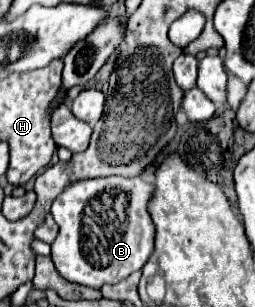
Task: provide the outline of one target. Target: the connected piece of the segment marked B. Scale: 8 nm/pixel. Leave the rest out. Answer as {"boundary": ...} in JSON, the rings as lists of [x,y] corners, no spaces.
{"boundary":[[[108,176],[96,180],[80,180],[68,186],[68,190],[62,192],[52,204],[52,216],[60,226],[60,232],[52,242],[52,260],[56,264],[56,270],[66,280],[90,288],[116,284],[128,278],[132,272],[142,270],[142,266],[148,262],[154,250],[154,238],[156,238],[156,226],[148,212],[148,202],[152,200],[152,196],[154,196],[154,184],[142,180],[140,176],[132,178]]]}

